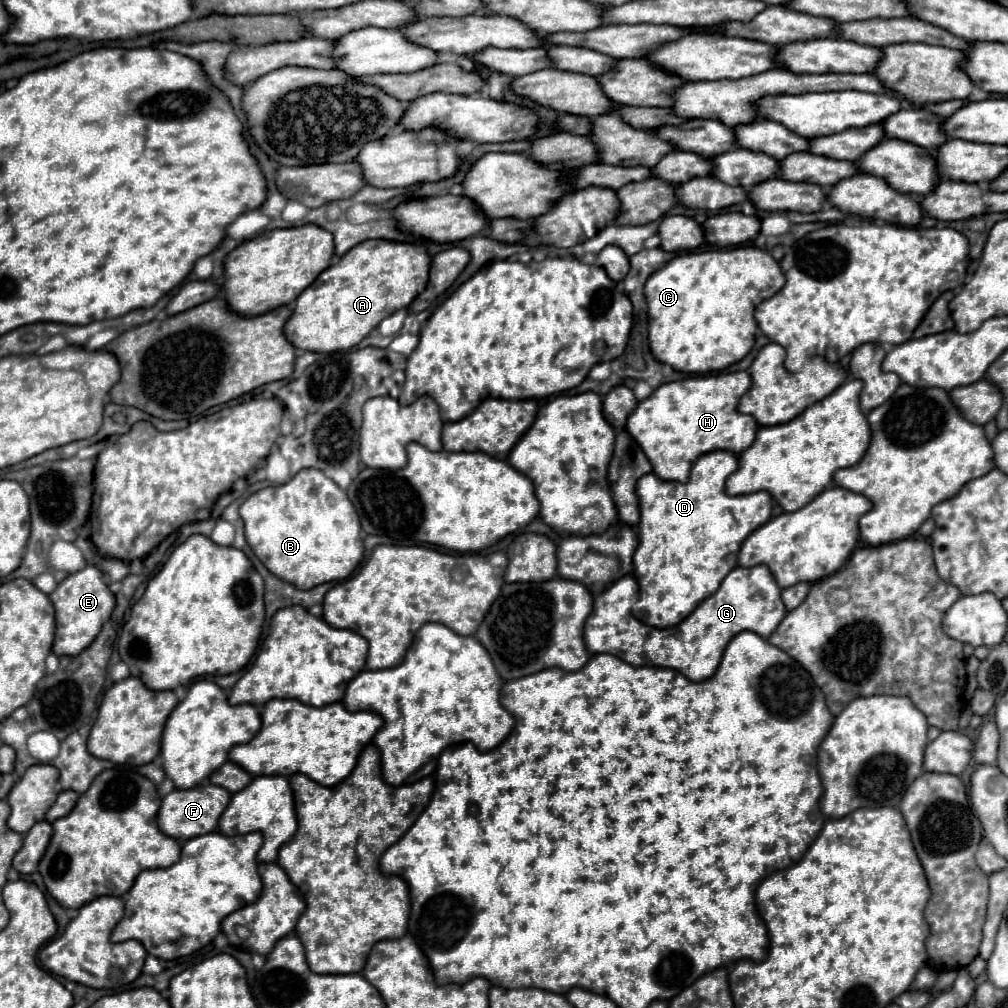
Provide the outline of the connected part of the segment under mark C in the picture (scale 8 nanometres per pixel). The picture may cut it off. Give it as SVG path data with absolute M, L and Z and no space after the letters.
M737 246L725 250L705 250L679 254L653 272L645 284L649 314L649 346L653 356L671 368L687 374L709 374L725 370L743 360L755 342L755 306L773 298L785 286L785 274L773 256L757 246Z

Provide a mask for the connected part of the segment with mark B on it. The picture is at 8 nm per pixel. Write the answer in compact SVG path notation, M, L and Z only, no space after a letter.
M305 468L287 484L257 490L241 504L239 514L245 522L245 538L255 556L271 574L299 590L345 580L363 558L357 510L347 494L321 470Z

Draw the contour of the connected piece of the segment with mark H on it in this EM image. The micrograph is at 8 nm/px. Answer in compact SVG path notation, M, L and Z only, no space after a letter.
M747 372L693 376L681 382L661 384L629 414L625 430L641 446L653 466L653 472L661 480L687 482L689 470L701 454L713 450L741 454L751 446L757 434L757 422L737 412L737 402L749 386L751 378Z

